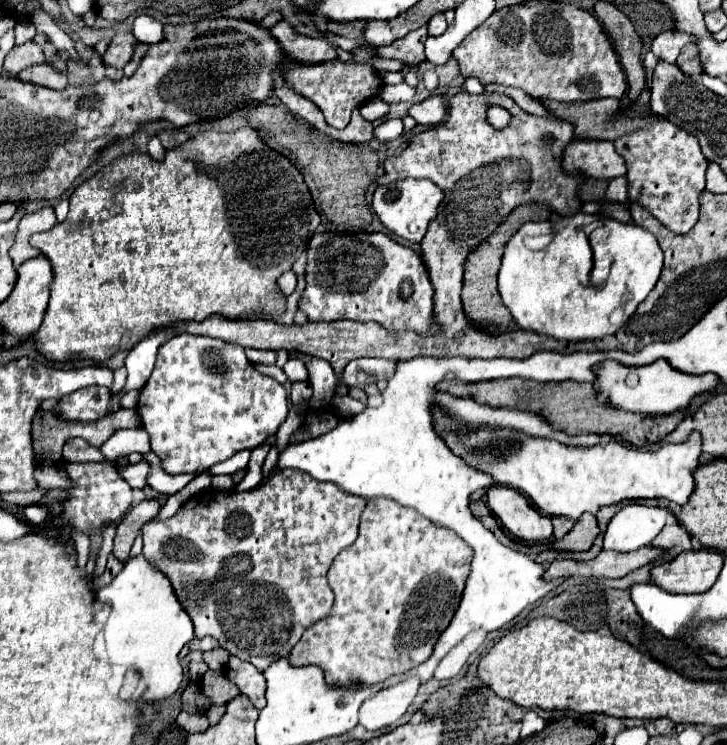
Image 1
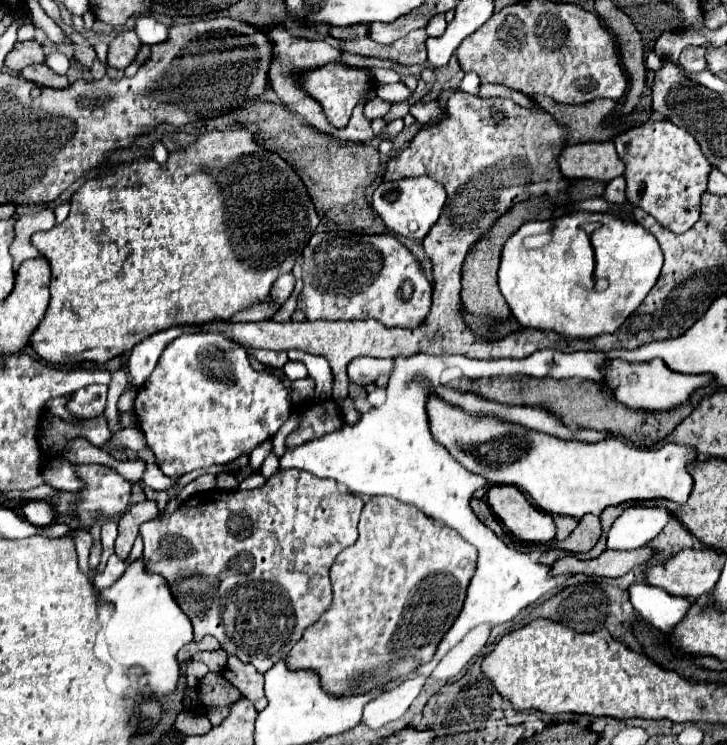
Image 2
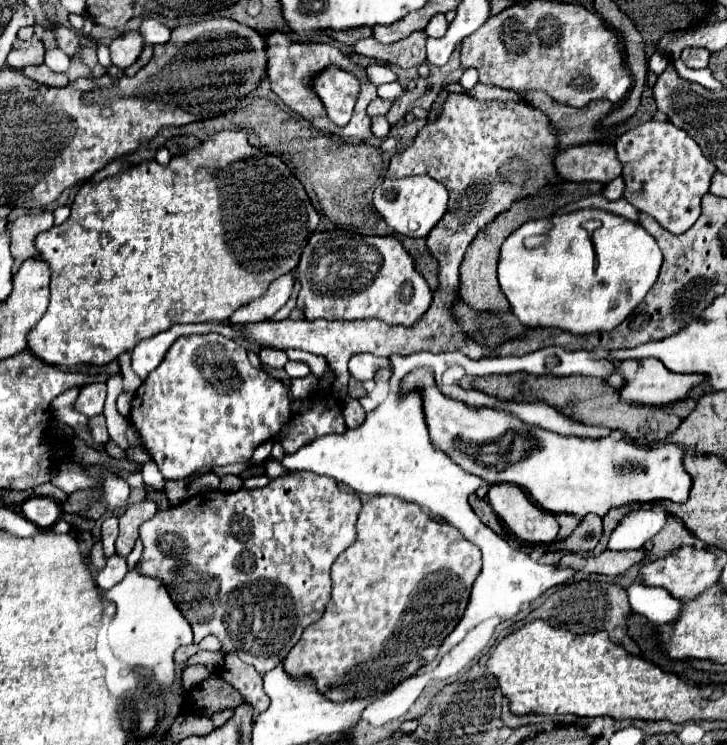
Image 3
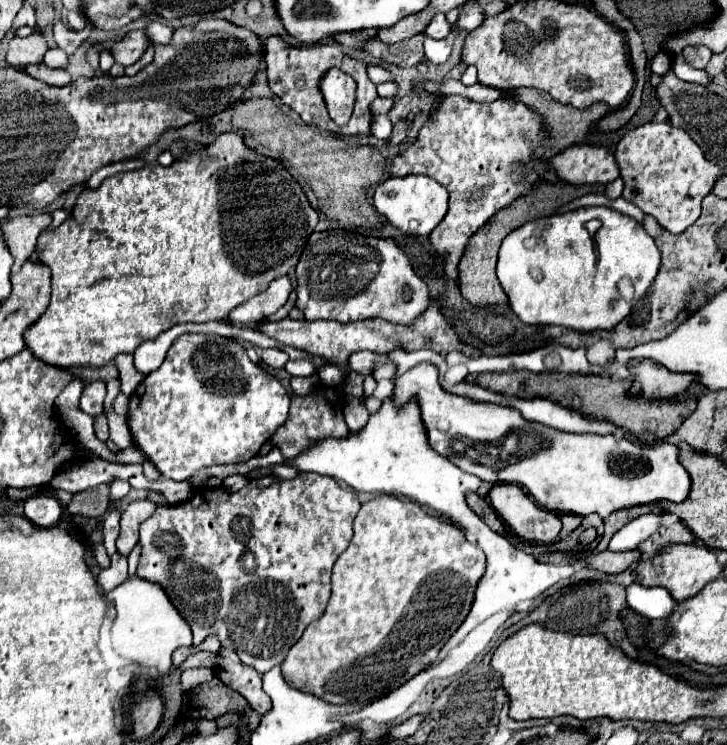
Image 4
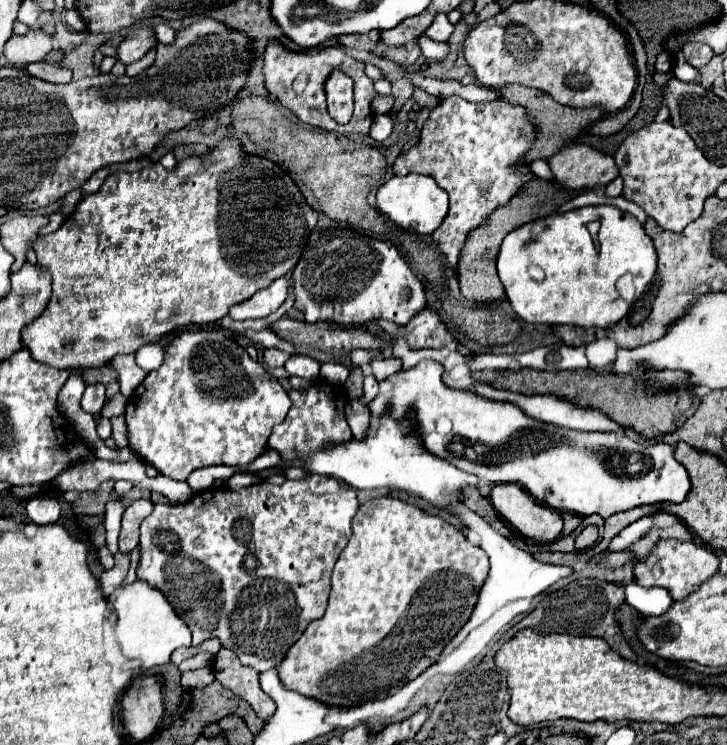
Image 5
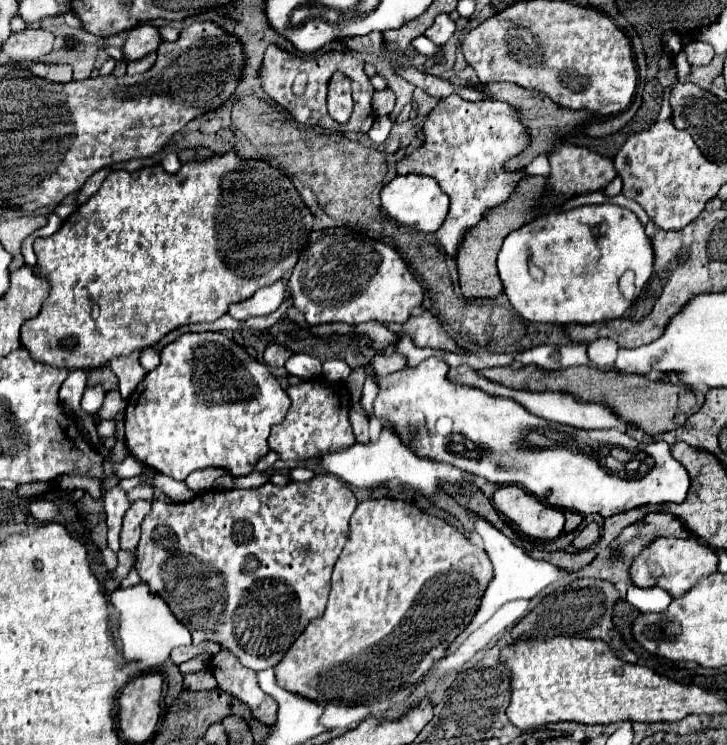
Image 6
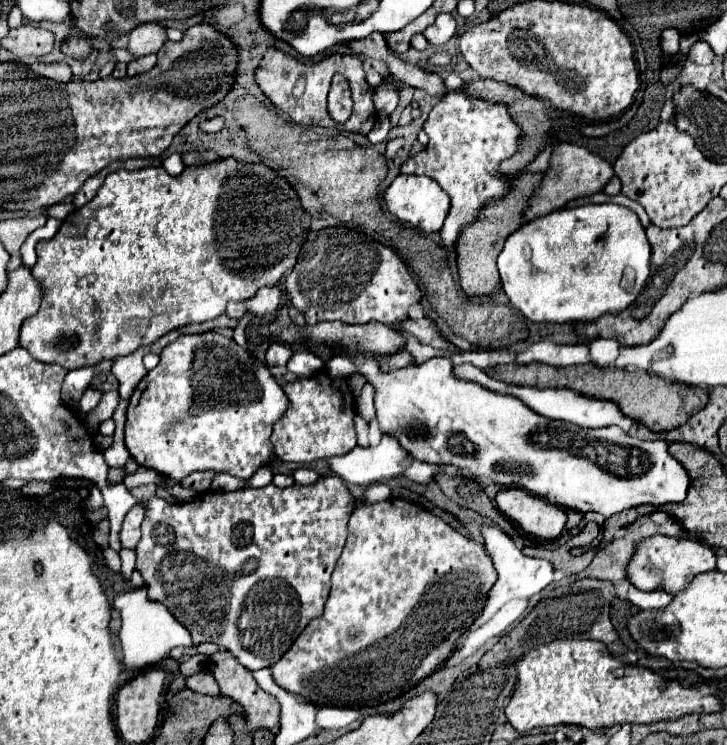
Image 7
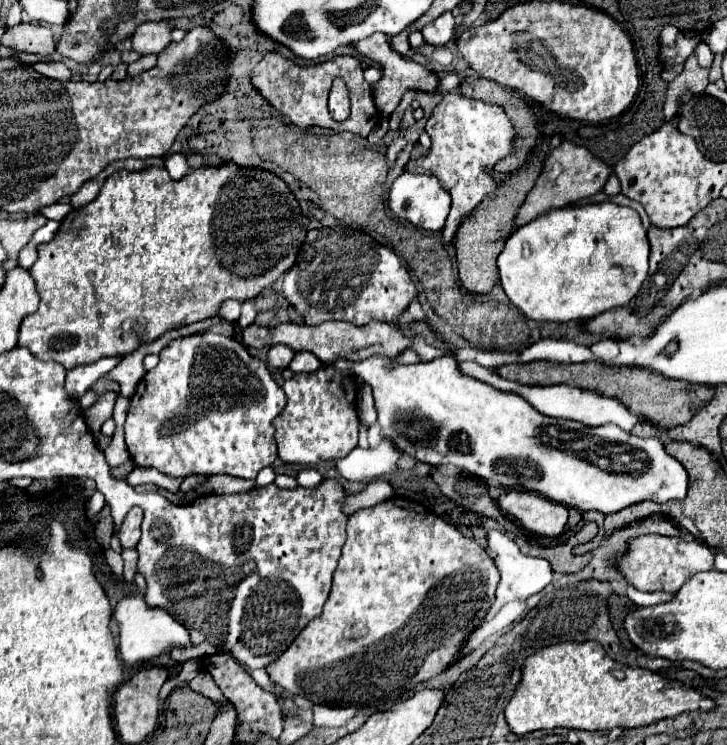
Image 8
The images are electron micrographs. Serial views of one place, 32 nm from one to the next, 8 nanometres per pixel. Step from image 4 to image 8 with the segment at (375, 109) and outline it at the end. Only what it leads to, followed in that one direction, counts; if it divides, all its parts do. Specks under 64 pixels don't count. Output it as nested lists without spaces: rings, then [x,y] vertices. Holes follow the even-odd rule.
[[[372,34],[370,38],[360,40],[360,42],[356,44],[356,48],[358,48],[364,56],[368,56],[370,60],[374,60],[374,62],[378,62],[378,64],[382,66],[382,76],[380,76],[380,80],[372,86],[372,94],[374,94],[374,104],[376,104],[378,112],[380,112],[382,116],[386,116],[386,118],[394,112],[394,108],[398,106],[402,94],[406,94],[408,90],[432,92],[432,90],[436,88],[436,84],[438,84],[438,76],[434,76],[434,72],[430,72],[428,68],[416,64],[414,60],[408,60],[408,58],[400,56],[400,54],[390,46],[390,38],[384,36],[384,34]]]

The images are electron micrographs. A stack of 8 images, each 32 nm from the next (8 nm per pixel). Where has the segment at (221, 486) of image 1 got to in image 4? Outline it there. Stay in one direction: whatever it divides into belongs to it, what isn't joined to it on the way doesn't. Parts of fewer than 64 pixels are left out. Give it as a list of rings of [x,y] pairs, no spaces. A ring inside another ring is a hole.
[[[232,475],[222,481],[222,488],[230,492],[237,492],[249,482],[249,478],[244,475]]]

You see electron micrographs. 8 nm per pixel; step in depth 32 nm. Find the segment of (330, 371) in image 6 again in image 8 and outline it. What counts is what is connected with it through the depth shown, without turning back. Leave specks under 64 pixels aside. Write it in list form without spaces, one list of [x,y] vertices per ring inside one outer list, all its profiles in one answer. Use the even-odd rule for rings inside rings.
[[[376,354],[358,363],[340,358],[332,366],[364,378],[374,394],[382,436],[392,440],[400,452],[410,454],[422,464],[452,464],[460,470],[490,480],[494,486],[536,492],[562,506],[578,508],[580,512],[596,508],[602,514],[612,514],[644,500],[668,502],[682,500],[686,496],[688,474],[680,462],[666,454],[658,438],[638,438],[624,432],[616,424],[588,428],[584,424],[576,424],[574,420],[544,416],[536,412],[536,408],[532,408],[522,396],[514,392],[500,392],[490,388],[490,384],[464,376],[454,354],[418,364],[400,364],[390,356]]]

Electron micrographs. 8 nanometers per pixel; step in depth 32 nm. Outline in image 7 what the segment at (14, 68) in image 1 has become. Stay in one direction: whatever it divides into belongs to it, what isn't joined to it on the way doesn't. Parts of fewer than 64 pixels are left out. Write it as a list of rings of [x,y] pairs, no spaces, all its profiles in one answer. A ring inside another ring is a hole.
[[[20,26],[12,28],[2,40],[2,48],[12,52],[16,58],[22,56],[44,56],[54,48],[54,34],[40,26]]]

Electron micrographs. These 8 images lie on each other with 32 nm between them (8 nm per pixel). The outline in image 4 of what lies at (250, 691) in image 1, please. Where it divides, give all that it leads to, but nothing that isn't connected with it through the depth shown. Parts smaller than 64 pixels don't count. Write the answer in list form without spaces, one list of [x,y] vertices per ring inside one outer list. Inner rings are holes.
[[[222,648],[220,652],[222,662],[216,666],[216,676],[226,686],[230,686],[234,692],[240,692],[248,704],[258,712],[258,716],[264,716],[268,708],[272,708],[272,700],[262,690],[262,676],[240,662],[236,652]]]

